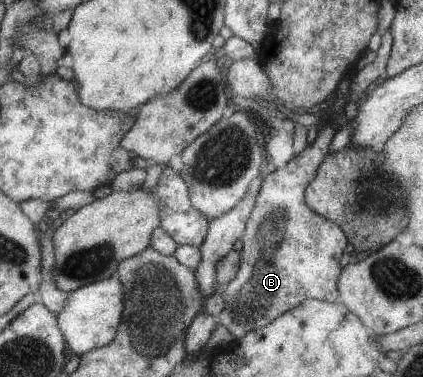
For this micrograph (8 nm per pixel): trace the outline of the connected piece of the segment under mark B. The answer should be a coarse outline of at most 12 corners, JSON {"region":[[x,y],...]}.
{"region":[[333,136],[267,174],[218,323],[337,300],[340,226],[303,200]]}

